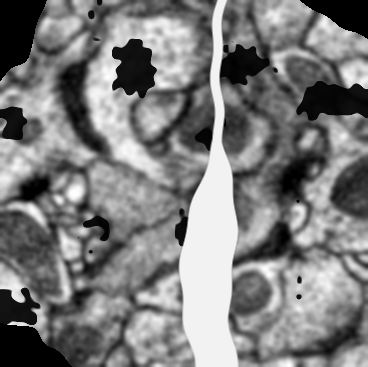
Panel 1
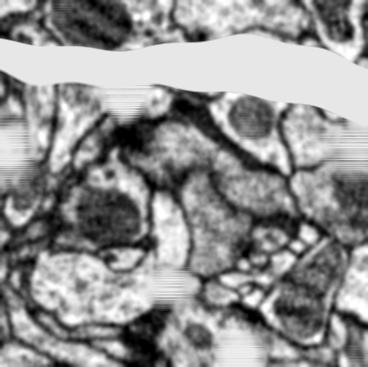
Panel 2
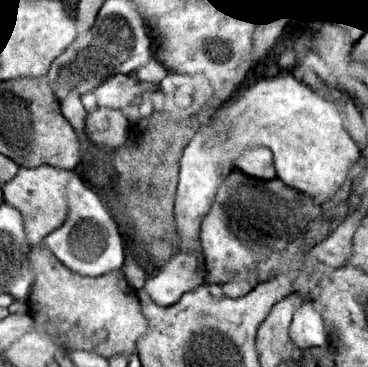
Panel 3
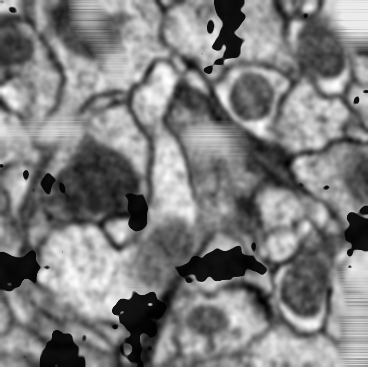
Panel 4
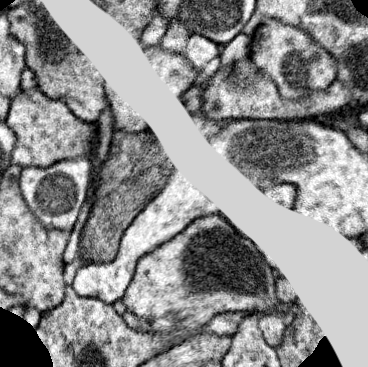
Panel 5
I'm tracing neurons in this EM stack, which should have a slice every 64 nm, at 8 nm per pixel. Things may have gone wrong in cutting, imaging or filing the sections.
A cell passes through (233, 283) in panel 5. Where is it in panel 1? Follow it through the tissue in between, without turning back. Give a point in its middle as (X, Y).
(228, 134)

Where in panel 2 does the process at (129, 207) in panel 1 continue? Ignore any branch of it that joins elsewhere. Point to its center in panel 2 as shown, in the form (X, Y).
(219, 234)

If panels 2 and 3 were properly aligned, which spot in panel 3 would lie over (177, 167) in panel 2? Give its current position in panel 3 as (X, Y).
(169, 226)

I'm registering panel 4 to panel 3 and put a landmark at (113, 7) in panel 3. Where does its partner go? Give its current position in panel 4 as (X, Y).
(316, 320)

